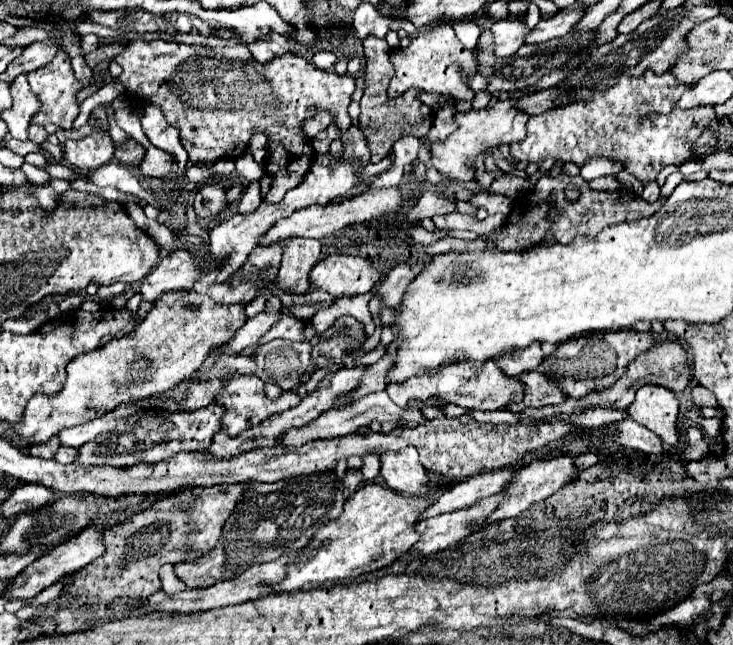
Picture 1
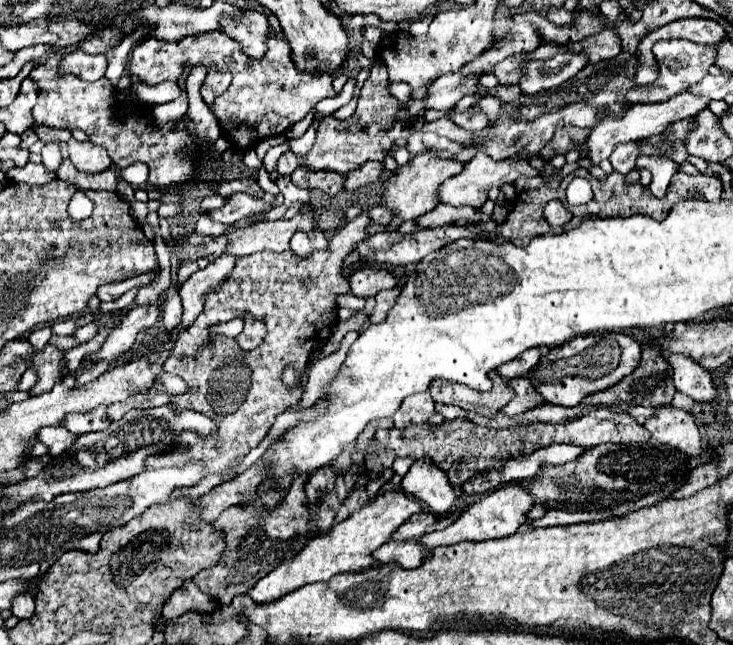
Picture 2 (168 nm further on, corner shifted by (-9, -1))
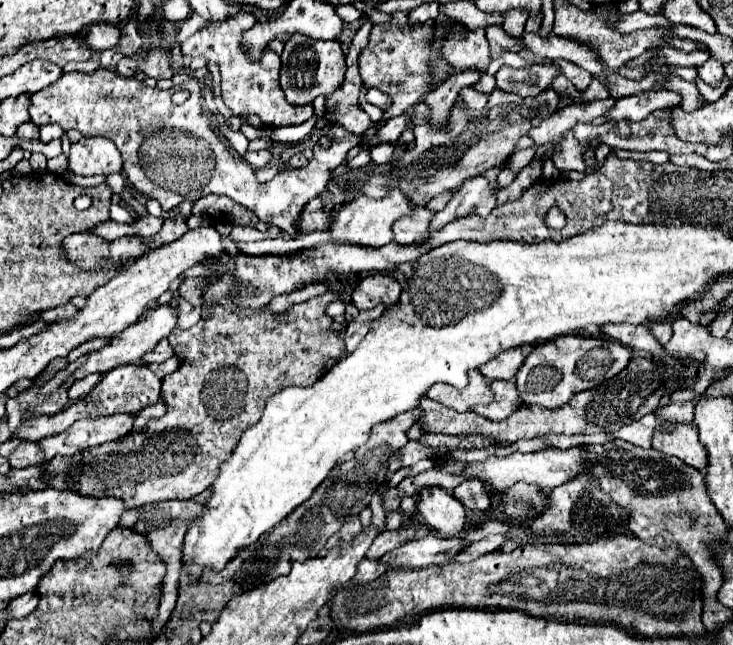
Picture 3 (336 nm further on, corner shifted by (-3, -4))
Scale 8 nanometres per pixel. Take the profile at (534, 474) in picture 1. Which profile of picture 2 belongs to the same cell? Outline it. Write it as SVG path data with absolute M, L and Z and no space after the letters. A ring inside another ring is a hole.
M508 483L502 485L500 489L482 495L474 505L470 505L452 525L448 525L442 531L434 531L424 535L422 539L418 539L420 545L424 545L426 549L434 549L434 547L448 547L448 545L456 545L460 541L486 541L486 539L498 539L498 537L508 537L514 535L518 531L518 527L526 521L526 513L532 507L532 497L528 493L528 489L520 483Z

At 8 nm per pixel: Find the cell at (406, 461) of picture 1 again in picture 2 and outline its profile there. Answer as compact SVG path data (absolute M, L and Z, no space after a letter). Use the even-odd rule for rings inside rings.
M430 459L416 461L402 479L402 489L414 499L430 507L434 515L448 515L456 501L456 493L448 477Z

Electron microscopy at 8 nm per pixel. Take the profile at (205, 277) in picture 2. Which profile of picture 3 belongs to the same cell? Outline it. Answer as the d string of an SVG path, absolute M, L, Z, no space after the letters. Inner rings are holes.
M170 302L166 306L160 306L154 310L152 316L148 316L146 320L142 322L136 322L134 326L128 326L118 338L114 338L110 344L106 344L102 350L96 350L96 352L90 352L88 354L88 362L84 366L80 366L80 370L76 370L76 376L72 376L72 380L68 380L68 386L78 380L78 378L84 378L86 374L92 374L92 372L110 372L112 368L116 366L124 366L124 364L136 364L142 360L142 356L150 350L156 348L156 344L162 340L162 338L168 338L168 334L178 326L178 302Z

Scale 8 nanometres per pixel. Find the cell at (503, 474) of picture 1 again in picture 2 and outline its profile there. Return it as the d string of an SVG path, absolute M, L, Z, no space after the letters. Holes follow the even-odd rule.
M418 511L414 513L414 517L410 517L410 521L402 523L402 529L398 529L398 533L394 533L394 537L390 537L392 541L410 541L410 539L418 539L426 533L432 533L432 531L440 531L444 527L448 527L450 523L454 523L454 519L458 517L460 513L454 513L454 515L448 515L448 517L436 517L432 513L426 513L426 511Z

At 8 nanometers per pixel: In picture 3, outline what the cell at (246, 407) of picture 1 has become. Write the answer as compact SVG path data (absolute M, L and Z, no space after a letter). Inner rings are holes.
M232 272L222 274L220 280L214 282L214 284L210 284L210 286L204 290L204 294L202 294L202 310L210 310L210 312L212 312L210 318L202 318L202 320L200 320L196 326L192 326L190 330L180 330L180 328L176 328L176 330L168 336L168 342L170 342L170 346L174 348L174 354L176 354L176 358L180 360L180 366L178 366L176 372L172 372L172 374L168 374L168 376L162 378L162 392L160 392L160 398L162 398L162 402L166 404L166 414L164 414L162 418L158 418L158 420L150 420L142 434L132 434L130 438L124 438L124 440L118 440L118 442L106 442L106 444L100 444L100 446L96 446L96 448L86 448L86 450L82 452L84 462L82 462L82 476L80 476L80 482L78 482L78 484L68 484L70 490L78 490L78 492L82 492L82 494L86 494L86 496L124 496L128 508L136 508L136 506L144 506L144 504L156 504L156 502L174 500L174 498L178 498L178 500L190 500L190 498L194 498L194 496L198 496L200 492L204 492L204 490L216 480L218 470L220 470L220 464L226 462L226 460L232 456L232 452L236 450L238 440L240 440L240 436L244 434L244 430L248 430L250 426L254 426L254 424L260 420L262 410L264 410L264 404L266 404L266 400L268 400L270 396L274 396L276 392L280 392L280 390L284 390L284 388L288 388L288 386L292 386L292 384L298 384L298 386L302 386L302 388L304 388L304 386L312 386L320 376L324 376L324 372L328 372L328 370L332 368L332 364L336 364L336 360L338 360L340 354L344 352L344 342L342 342L340 336L330 328L330 326L332 326L332 318L326 314L326 308L328 308L330 302L338 300L338 294L326 292L326 294L316 296L316 298L312 298L312 300L306 300L306 302L302 302L302 304L294 304L294 306L290 306L288 310L284 310L284 312L280 312L280 314L270 312L268 306L264 306L264 308L260 308L260 310L248 310L248 312L238 312L238 310L222 308L222 302L220 302L220 300L222 300L222 298L232 298L232 296L238 292L238 288L240 288L240 286L238 286L236 276L234 276Z

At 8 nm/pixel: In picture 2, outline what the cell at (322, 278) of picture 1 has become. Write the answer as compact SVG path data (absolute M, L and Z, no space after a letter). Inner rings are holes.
M370 265L360 267L348 281L350 281L352 293L356 297L362 297L362 299L376 297L382 289L394 289L396 287L396 279L392 277L392 273L388 269L370 267Z

